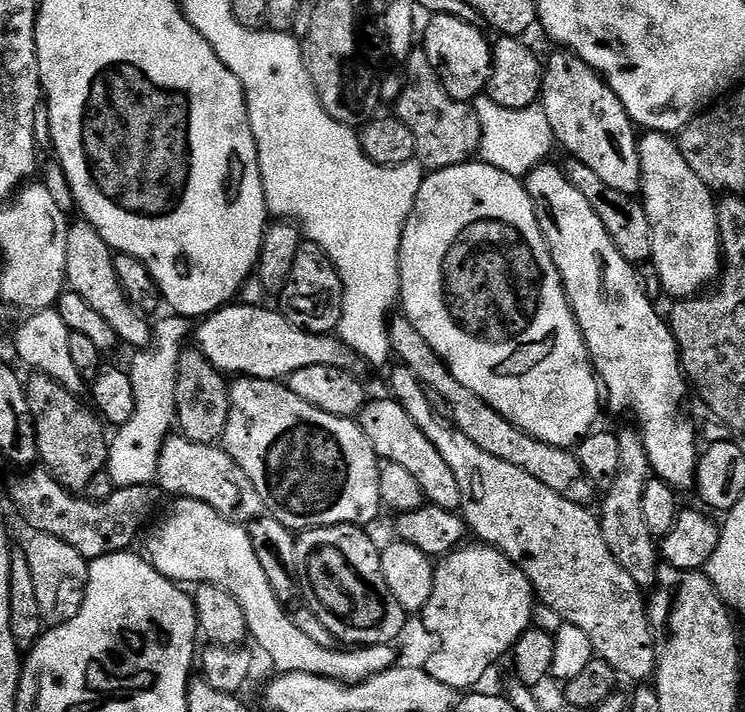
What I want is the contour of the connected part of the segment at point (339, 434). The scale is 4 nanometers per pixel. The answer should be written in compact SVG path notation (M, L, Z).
M240 376L231 381L230 391L232 394L232 409L222 437L222 447L225 452L230 454L230 458L234 458L234 462L238 462L238 466L242 466L242 470L246 470L246 478L250 478L254 482L258 494L262 494L265 505L275 514L278 522L282 522L297 534L306 532L310 528L329 528L339 524L369 526L368 524L375 522L376 515L382 512L379 490L381 461L378 459L375 450L372 449L372 443L368 441L366 434L360 429L359 423L355 419L326 414L326 410L318 410L318 406L310 406L310 402L302 402L302 398L298 398L298 394L290 391L287 383L279 380Z

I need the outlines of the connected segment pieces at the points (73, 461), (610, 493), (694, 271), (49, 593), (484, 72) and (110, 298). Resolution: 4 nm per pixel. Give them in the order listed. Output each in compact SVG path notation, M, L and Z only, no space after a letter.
M37 371L32 377L27 377L26 387L30 414L34 414L39 463L69 492L83 493L90 478L105 471L108 466L110 440L107 435L104 437L105 425L101 417L87 403L84 405L77 393L59 384L45 372Z
M621 431L618 435L618 450L622 457L618 478L614 478L612 485L603 493L604 501L603 496L599 501L600 529L602 538L606 538L606 546L610 546L610 554L614 554L622 570L626 570L630 578L634 578L639 588L648 590L656 583L658 567L658 540L652 535L650 526L646 526L646 513L642 510L642 498L646 494L646 486L654 476L652 463L639 431Z
M648 130L639 137L639 141L642 203L650 218L650 226L654 234L654 250L650 262L658 268L663 291L667 295L672 295L672 298L703 293L722 271L720 223L716 221L717 197L713 189L704 184L702 178L694 172L690 162L684 157L679 143L669 133Z
M40 532L29 537L28 545L23 545L22 550L30 562L30 574L34 577L36 597L44 623L55 626L70 622L70 618L82 610L82 602L86 598L90 561L61 538Z
M433 15L429 20L432 21L422 28L422 47L442 86L452 98L475 101L487 89L492 73L492 44L484 37L485 29L454 16Z
M87 222L73 223L68 230L66 242L66 274L67 287L71 291L82 294L110 326L114 326L114 334L121 345L129 344L132 350L143 349L153 342L153 325L149 317L135 308L128 300L128 295L118 282L118 274L114 270L114 253L108 244L98 234L94 225Z

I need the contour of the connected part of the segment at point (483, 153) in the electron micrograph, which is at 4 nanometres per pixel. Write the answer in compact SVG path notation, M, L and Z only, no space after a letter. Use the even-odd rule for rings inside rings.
M484 98L479 101L478 111L482 126L478 156L483 163L511 176L524 178L533 168L545 163L551 157L548 155L551 154L552 148L554 149L556 136L552 132L550 118L546 118L543 107L506 110L506 106L498 106L493 100Z

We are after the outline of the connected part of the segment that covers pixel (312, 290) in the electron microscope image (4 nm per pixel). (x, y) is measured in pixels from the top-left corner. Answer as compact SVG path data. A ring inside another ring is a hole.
M311 242L301 243L298 258L294 258L294 270L290 270L290 278L284 287L282 299L285 304L284 316L290 318L290 322L294 322L299 328L321 334L332 334L339 329L340 319L344 313L344 287L340 271L322 250L322 246Z

